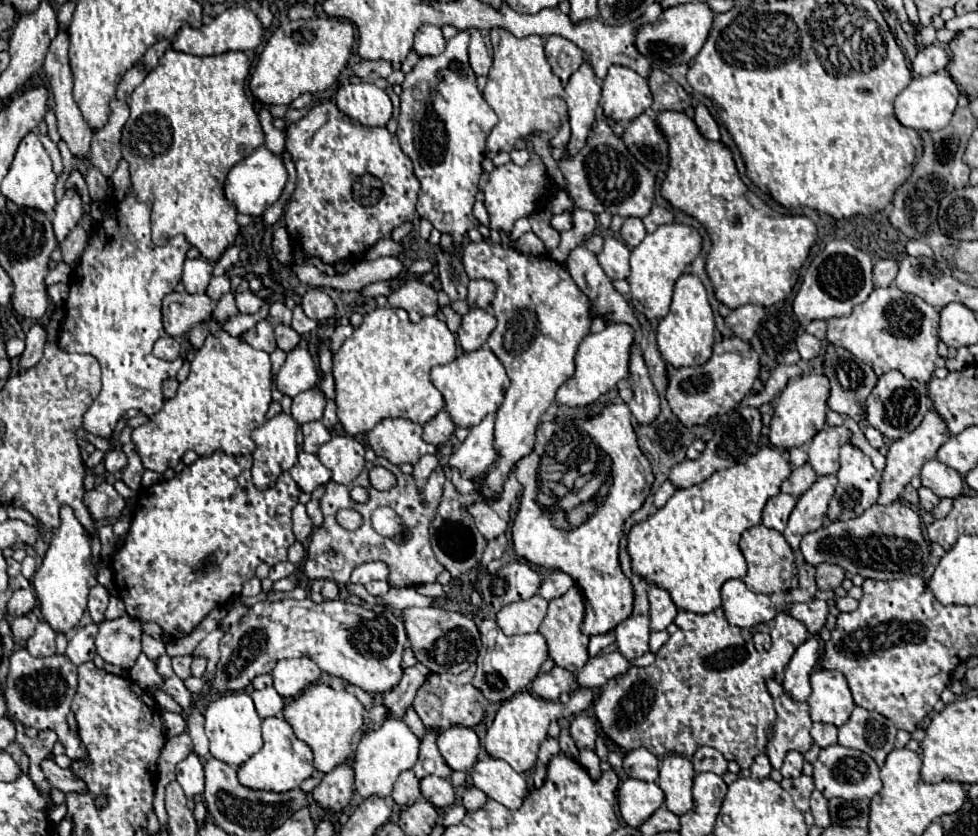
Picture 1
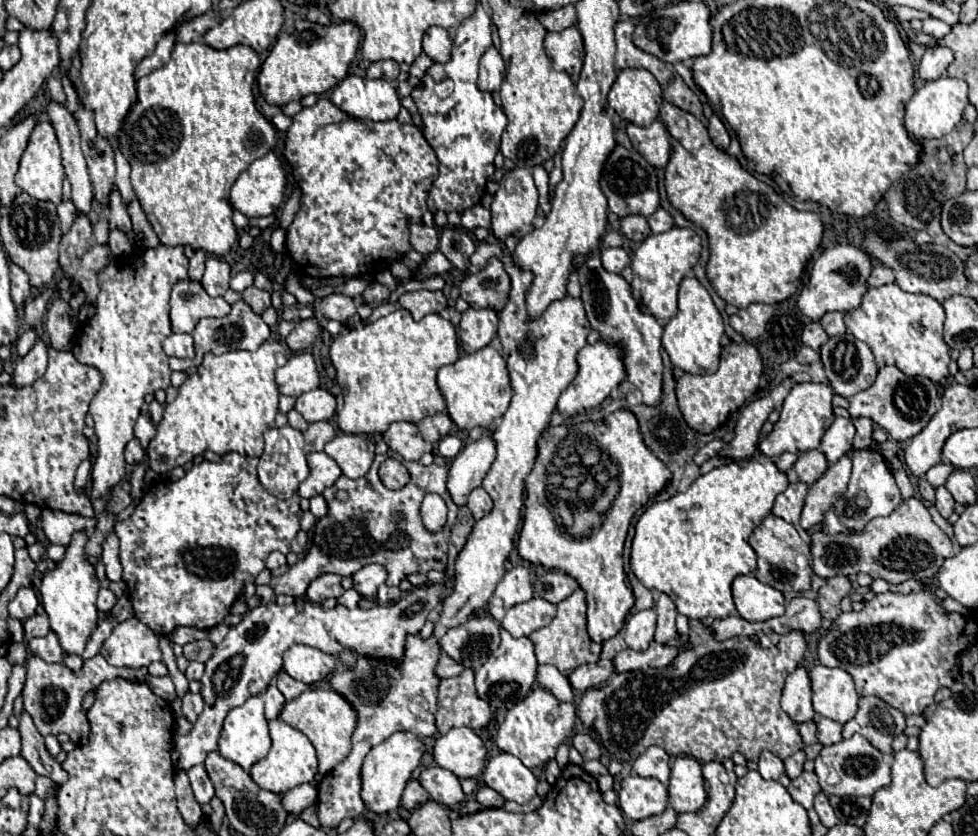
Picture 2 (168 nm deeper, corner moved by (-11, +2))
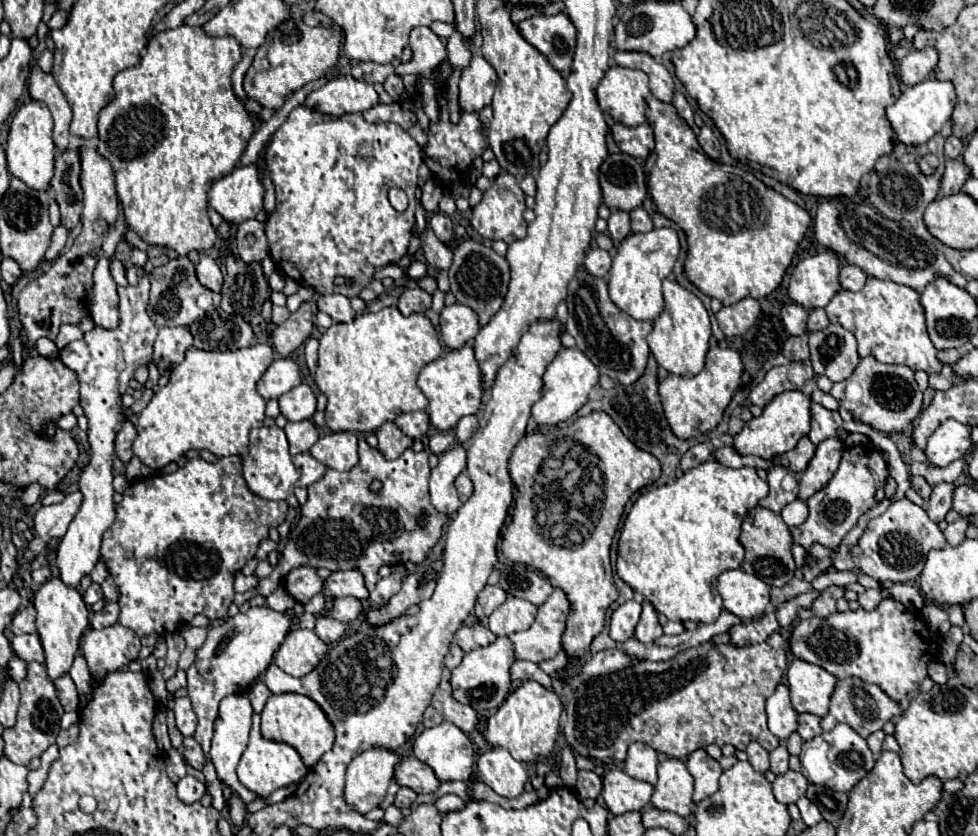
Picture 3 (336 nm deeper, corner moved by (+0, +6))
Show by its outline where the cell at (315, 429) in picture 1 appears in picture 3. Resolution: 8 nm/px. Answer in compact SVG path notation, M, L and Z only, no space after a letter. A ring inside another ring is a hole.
M298 421L298 423L286 423L284 433L290 443L290 455L306 453L316 441L318 441L318 431L312 421Z

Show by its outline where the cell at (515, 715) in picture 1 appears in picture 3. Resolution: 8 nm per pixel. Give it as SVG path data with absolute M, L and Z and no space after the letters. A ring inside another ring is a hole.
M536 681L520 683L500 705L500 709L488 719L488 729L484 733L486 741L494 747L506 749L518 761L536 761L546 757L556 743L560 729L562 703L558 695Z

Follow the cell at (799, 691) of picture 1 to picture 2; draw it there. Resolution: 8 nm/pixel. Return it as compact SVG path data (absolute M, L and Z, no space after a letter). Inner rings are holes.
M799 665L787 677L783 697L781 697L781 707L795 723L803 723L803 721L813 719L815 715L811 697L813 697L813 689L809 681L809 671L805 665Z

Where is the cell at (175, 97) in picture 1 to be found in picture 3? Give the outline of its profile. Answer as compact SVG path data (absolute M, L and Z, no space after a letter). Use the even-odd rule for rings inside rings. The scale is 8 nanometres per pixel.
M180 25L176 29L166 29L160 31L156 35L150 37L148 45L146 45L146 53L142 55L142 61L136 67L130 69L122 69L116 77L114 77L114 99L100 111L98 115L98 153L110 161L114 175L116 175L116 191L118 191L118 199L122 203L124 209L124 217L126 217L126 225L148 245L168 245L170 249L174 249L178 255L188 255L190 251L208 251L214 241L216 241L216 229L212 227L210 219L208 219L208 189L212 187L212 183L216 183L218 179L222 179L224 175L232 173L234 167L240 161L240 155L244 153L252 133L254 133L254 123L248 115L248 111L244 109L244 105L236 99L234 91L232 91L232 69L234 65L240 61L242 51L240 45L234 37L212 37L206 35L202 27L190 27L190 25Z

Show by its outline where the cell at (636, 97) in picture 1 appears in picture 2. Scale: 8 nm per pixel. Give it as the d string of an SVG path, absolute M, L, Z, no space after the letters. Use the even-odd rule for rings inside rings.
M647 69L619 71L609 91L609 105L619 117L641 127L651 125L657 119L661 103L661 85Z

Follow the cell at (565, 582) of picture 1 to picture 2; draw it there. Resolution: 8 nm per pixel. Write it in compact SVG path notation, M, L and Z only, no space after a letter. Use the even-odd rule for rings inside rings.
M547 571L545 575L535 579L533 587L535 595L547 599L549 603L559 603L565 597L569 597L579 587L579 583L563 571Z

